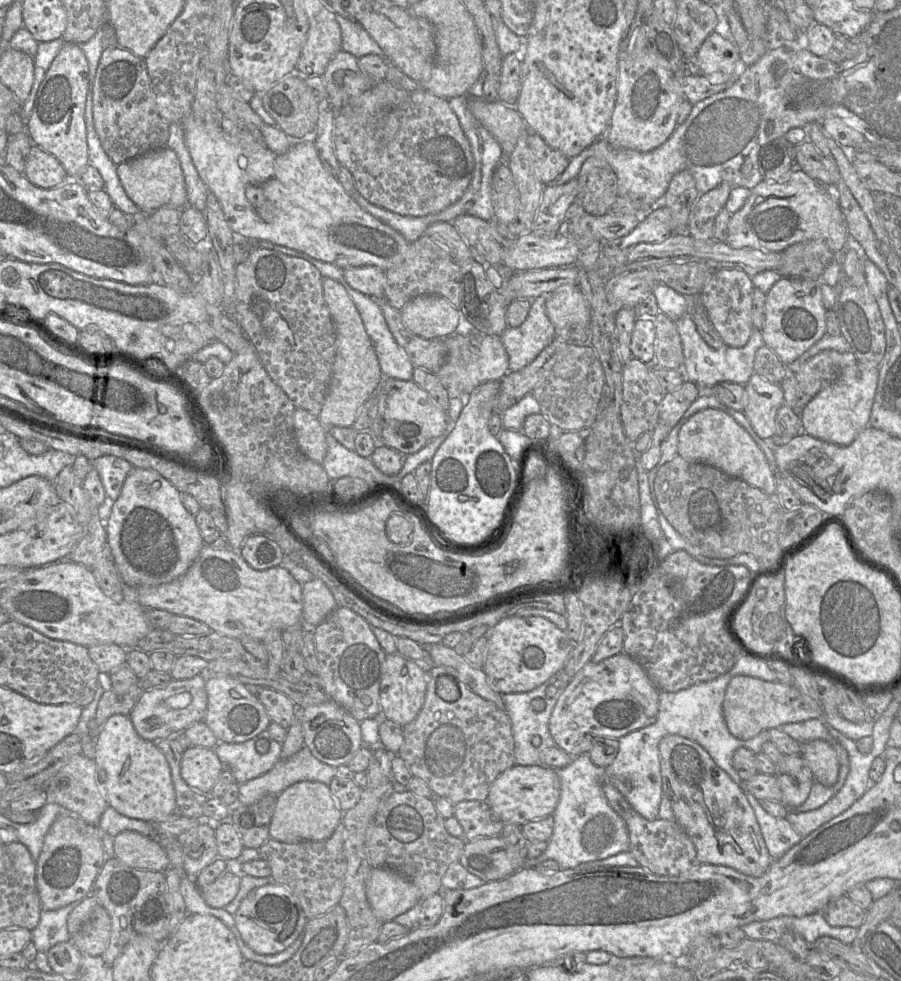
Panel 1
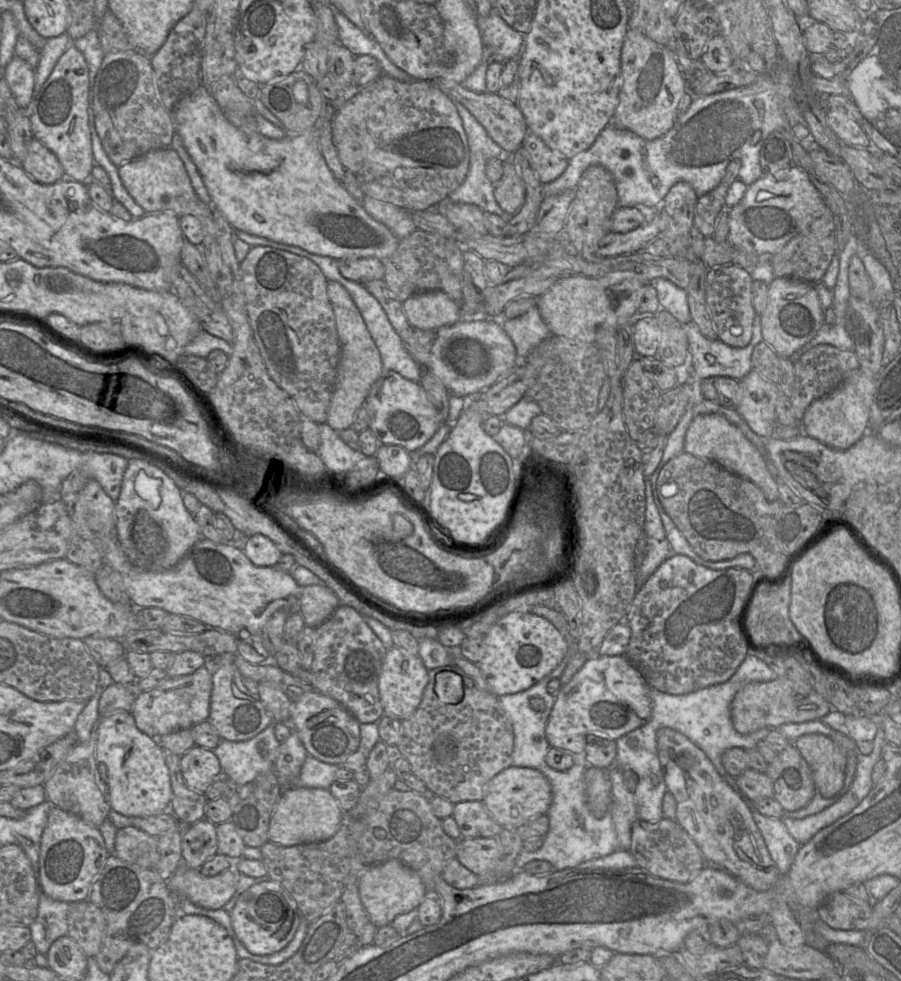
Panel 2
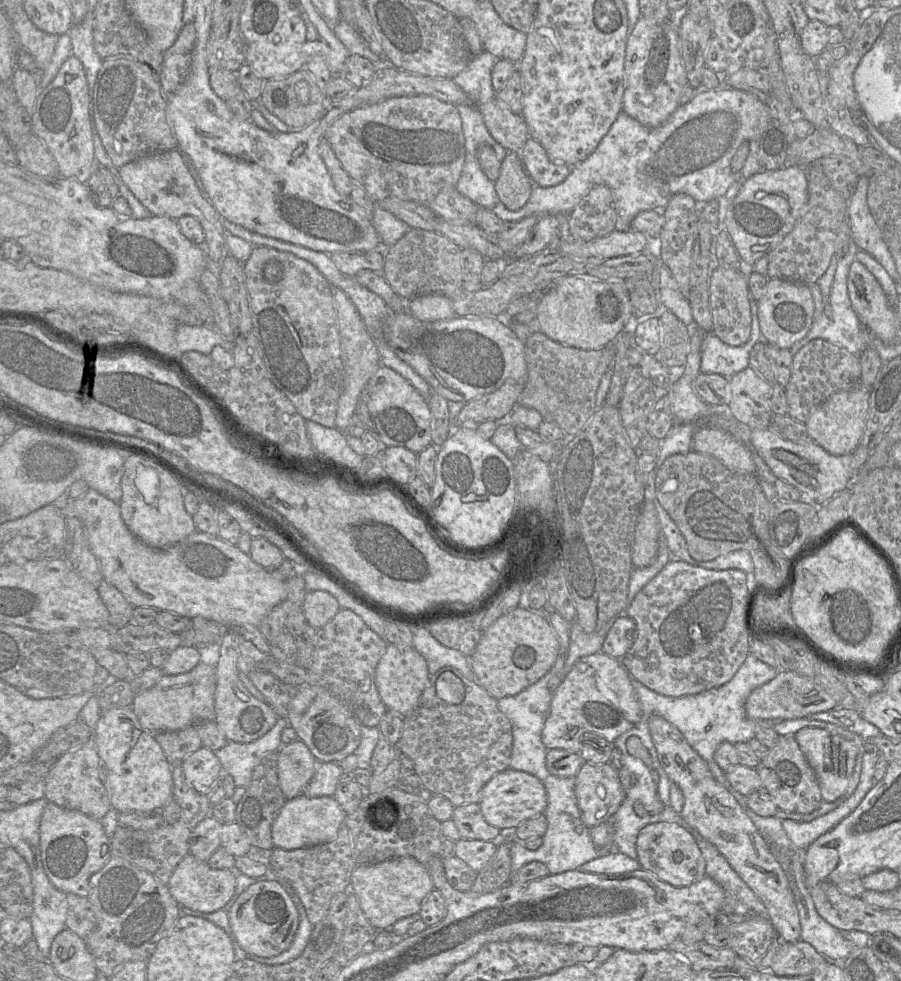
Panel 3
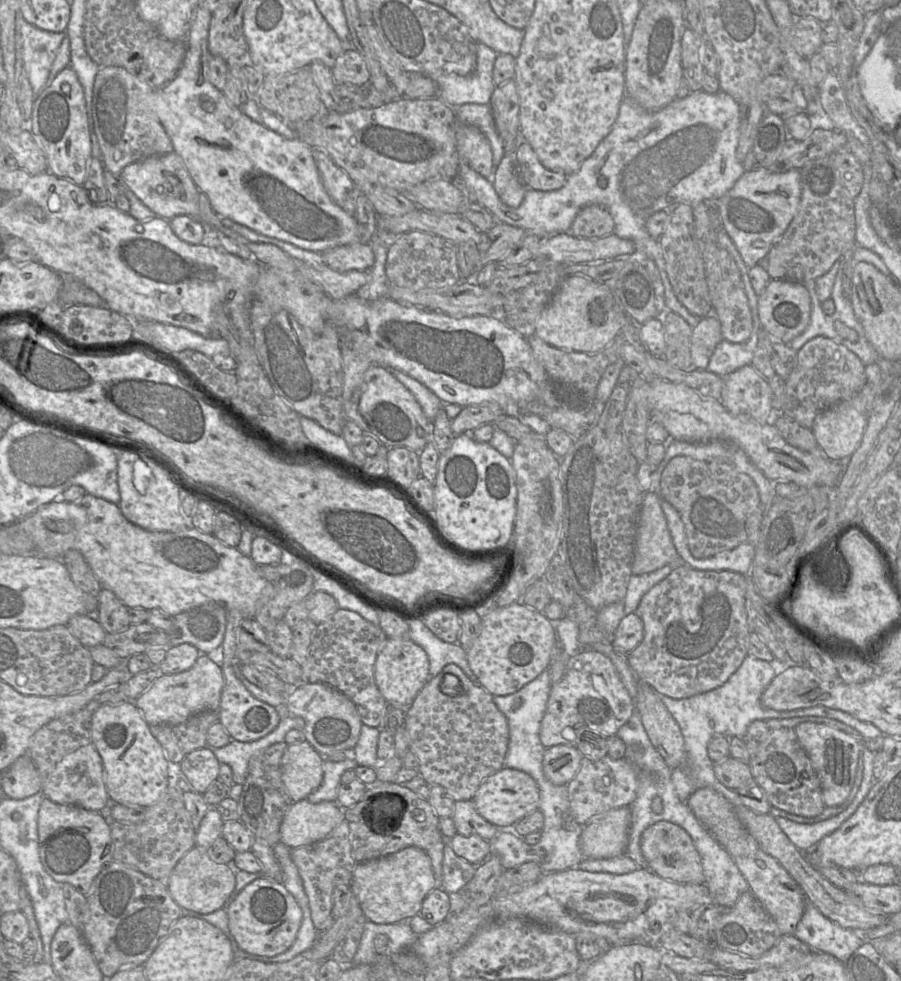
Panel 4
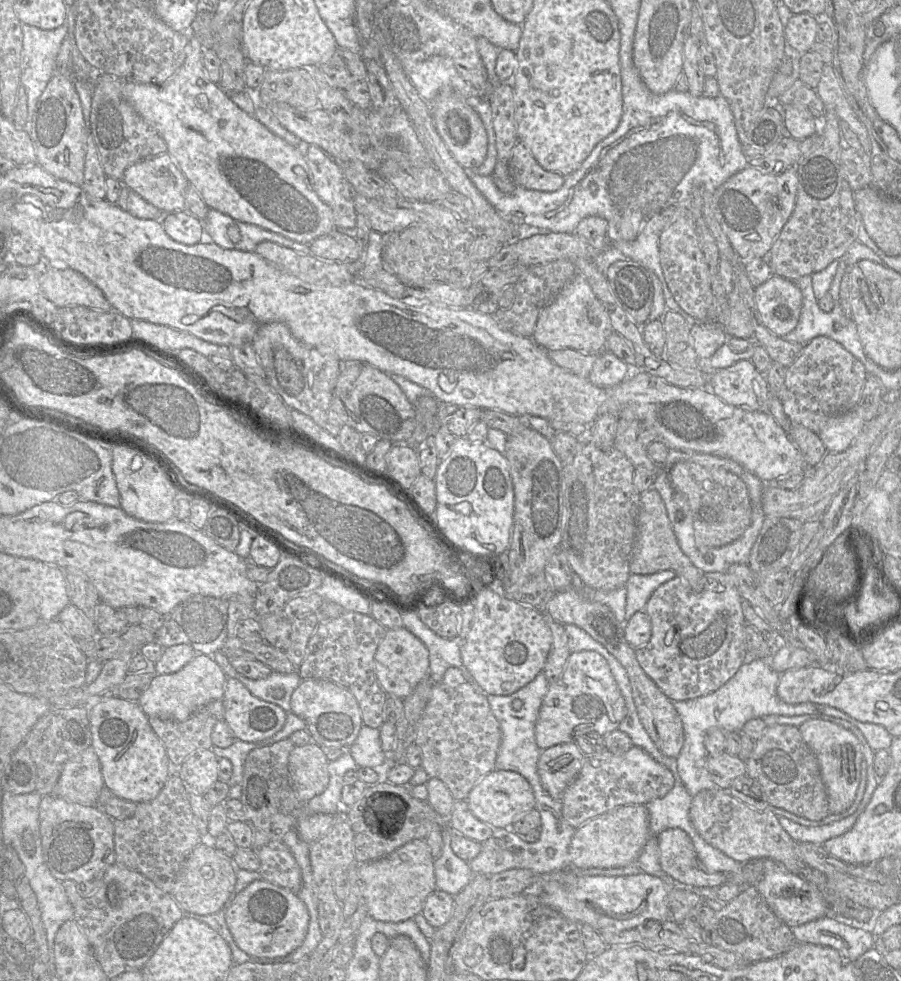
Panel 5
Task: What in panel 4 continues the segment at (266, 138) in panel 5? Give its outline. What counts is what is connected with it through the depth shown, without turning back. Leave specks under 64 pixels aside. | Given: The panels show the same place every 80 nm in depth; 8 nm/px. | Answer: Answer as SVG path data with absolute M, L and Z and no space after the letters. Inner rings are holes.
M209 2L199 4L193 24L187 35L187 52L182 67L176 76L163 87L152 91L152 109L156 112L167 135L171 139L174 152L183 159L187 171L198 190L204 193L213 210L221 217L228 218L259 234L273 237L288 242L299 248L324 253L338 246L359 242L359 229L354 216L346 213L340 206L335 204L329 197L322 184L317 166L312 156L312 147L299 138L287 139L280 134L271 131L263 124L251 120L238 107L231 104L223 91L218 90L210 82L208 36L213 12Z

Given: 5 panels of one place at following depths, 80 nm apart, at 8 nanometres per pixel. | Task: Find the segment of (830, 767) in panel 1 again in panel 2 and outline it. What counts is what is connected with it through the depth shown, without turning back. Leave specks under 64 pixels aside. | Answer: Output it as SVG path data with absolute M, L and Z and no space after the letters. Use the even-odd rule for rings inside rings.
M816 733L802 735L793 743L811 769L817 792L824 798L839 793L847 765L843 750L828 736Z

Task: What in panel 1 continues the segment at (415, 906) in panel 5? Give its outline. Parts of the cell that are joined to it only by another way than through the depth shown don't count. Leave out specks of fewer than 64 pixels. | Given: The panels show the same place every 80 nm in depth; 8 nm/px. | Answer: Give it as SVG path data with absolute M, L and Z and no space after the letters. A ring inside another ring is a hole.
M387 867L370 869L366 894L373 913L382 923L393 921L421 901L418 889Z

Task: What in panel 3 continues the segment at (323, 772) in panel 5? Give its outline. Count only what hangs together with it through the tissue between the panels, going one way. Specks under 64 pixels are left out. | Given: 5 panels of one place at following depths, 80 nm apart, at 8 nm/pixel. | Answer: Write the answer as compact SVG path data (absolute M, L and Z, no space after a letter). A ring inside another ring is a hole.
M300 739L282 745L278 751L278 779L287 800L303 794L315 773L316 759Z

